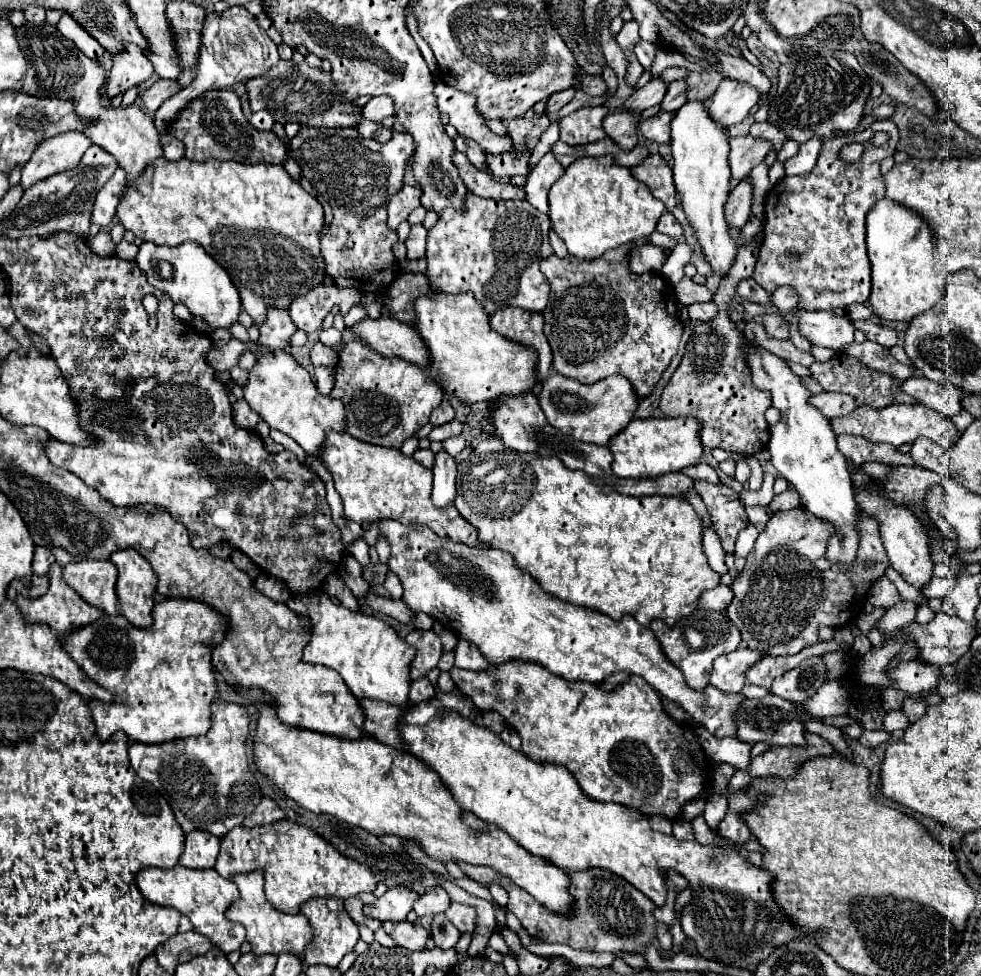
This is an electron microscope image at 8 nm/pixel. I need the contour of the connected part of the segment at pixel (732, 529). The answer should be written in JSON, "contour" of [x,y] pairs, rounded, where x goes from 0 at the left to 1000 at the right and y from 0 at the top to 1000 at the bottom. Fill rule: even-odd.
{"contour":[[[710,493],[708,503],[715,507],[725,526],[727,540],[733,548],[737,563],[741,567],[747,567],[749,550],[764,538],[759,522],[753,515],[753,505],[749,505],[745,499],[737,495],[727,497],[719,493]]]}

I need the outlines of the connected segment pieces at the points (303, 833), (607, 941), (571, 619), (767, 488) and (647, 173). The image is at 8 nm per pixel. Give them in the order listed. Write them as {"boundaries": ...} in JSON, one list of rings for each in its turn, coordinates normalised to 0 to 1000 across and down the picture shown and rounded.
{"boundaries":[[[[280,841],[274,845],[266,845],[266,847],[238,847],[231,856],[227,856],[225,860],[225,874],[221,878],[221,886],[219,892],[223,897],[227,897],[229,901],[235,901],[242,894],[252,894],[252,892],[260,892],[260,890],[268,890],[270,892],[270,919],[278,925],[280,931],[288,933],[288,935],[305,935],[305,927],[311,925],[317,919],[344,919],[344,921],[356,921],[362,919],[366,915],[380,915],[384,903],[378,897],[378,890],[372,884],[364,884],[354,880],[352,876],[346,876],[346,872],[341,872],[341,868],[337,868],[327,856],[323,856],[319,849],[305,845],[301,841]]],[[[468,886],[470,892],[488,903],[490,907],[507,903],[519,915],[517,931],[531,944],[531,948],[539,954],[543,962],[551,962],[558,966],[578,966],[584,972],[596,974],[645,974],[655,976],[662,966],[668,966],[668,940],[666,940],[666,923],[662,923],[653,913],[641,907],[637,901],[625,897],[617,890],[596,890],[596,892],[580,892],[582,897],[582,915],[586,917],[588,929],[582,942],[566,938],[551,929],[537,913],[521,907],[515,899],[507,897],[498,888],[484,888],[484,886]]],[[[386,534],[388,548],[394,550],[399,556],[399,573],[397,583],[407,591],[411,597],[411,616],[423,628],[435,628],[454,644],[466,649],[468,655],[476,655],[484,659],[484,663],[492,669],[498,679],[517,679],[517,677],[537,677],[556,683],[558,688],[578,696],[578,698],[600,698],[600,700],[615,700],[621,692],[629,688],[637,688],[641,692],[655,694],[672,712],[690,720],[704,739],[717,743],[729,755],[751,755],[751,741],[749,731],[755,726],[759,714],[755,710],[739,710],[725,702],[717,708],[704,706],[696,690],[682,679],[678,669],[674,667],[672,657],[668,655],[662,642],[651,640],[643,630],[637,630],[633,636],[627,636],[611,626],[602,626],[598,622],[582,620],[564,610],[558,610],[549,597],[537,589],[537,585],[525,581],[525,573],[509,563],[492,563],[492,560],[478,560],[474,556],[466,556],[454,550],[443,548],[437,540],[427,538],[411,538],[407,534]]],[[[780,485],[780,493],[778,493],[778,499],[774,503],[764,503],[764,501],[755,503],[755,515],[759,519],[764,519],[764,517],[782,519],[786,515],[786,511],[788,511],[788,493],[790,493],[790,489]]],[[[664,159],[653,169],[645,171],[643,175],[645,175],[645,181],[649,181],[653,188],[657,188],[662,192],[664,200],[670,202],[672,206],[676,206],[676,210],[680,214],[686,214],[688,210],[692,210],[690,198],[686,192],[686,183],[684,183],[684,171],[676,161]]]]}

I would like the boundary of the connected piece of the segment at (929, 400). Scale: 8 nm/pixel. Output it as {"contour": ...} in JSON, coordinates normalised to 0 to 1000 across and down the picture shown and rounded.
{"contour":[[[929,386],[918,394],[918,399],[943,417],[955,419],[961,427],[969,429],[980,421],[982,401],[978,401],[978,397],[969,397],[969,392],[957,394],[947,390],[945,386]]]}

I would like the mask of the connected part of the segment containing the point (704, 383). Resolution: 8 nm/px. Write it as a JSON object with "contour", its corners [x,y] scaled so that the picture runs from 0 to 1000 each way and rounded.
{"contour":[[[764,247],[753,253],[751,267],[743,282],[735,288],[727,308],[733,315],[733,323],[723,331],[710,331],[706,343],[702,345],[698,364],[684,390],[676,399],[672,419],[680,427],[710,427],[717,433],[715,454],[723,460],[735,458],[739,462],[749,462],[757,466],[768,466],[782,458],[784,435],[780,431],[780,421],[786,417],[784,401],[776,401],[766,392],[766,382],[757,366],[757,341],[743,329],[741,310],[749,302],[753,288],[768,282],[772,269],[774,247]]]}

